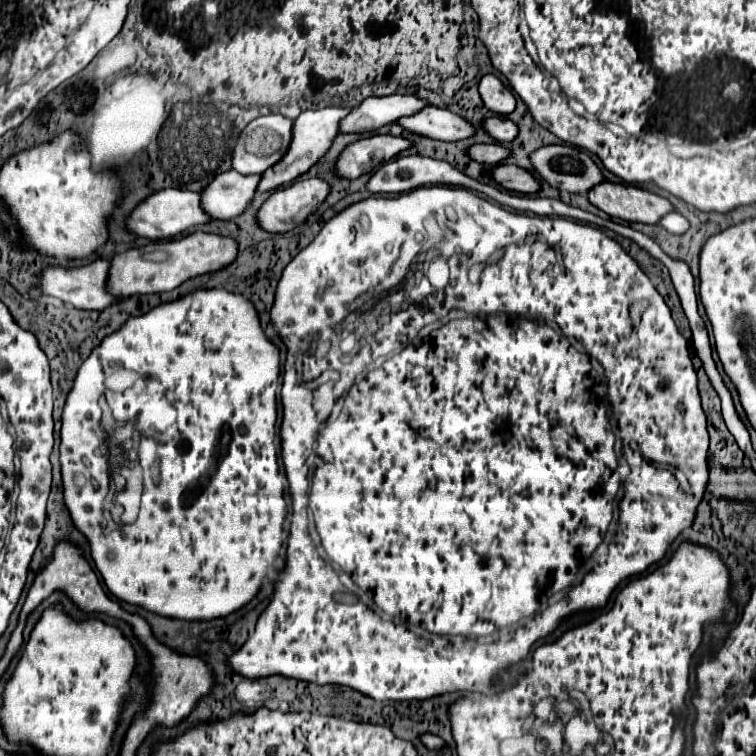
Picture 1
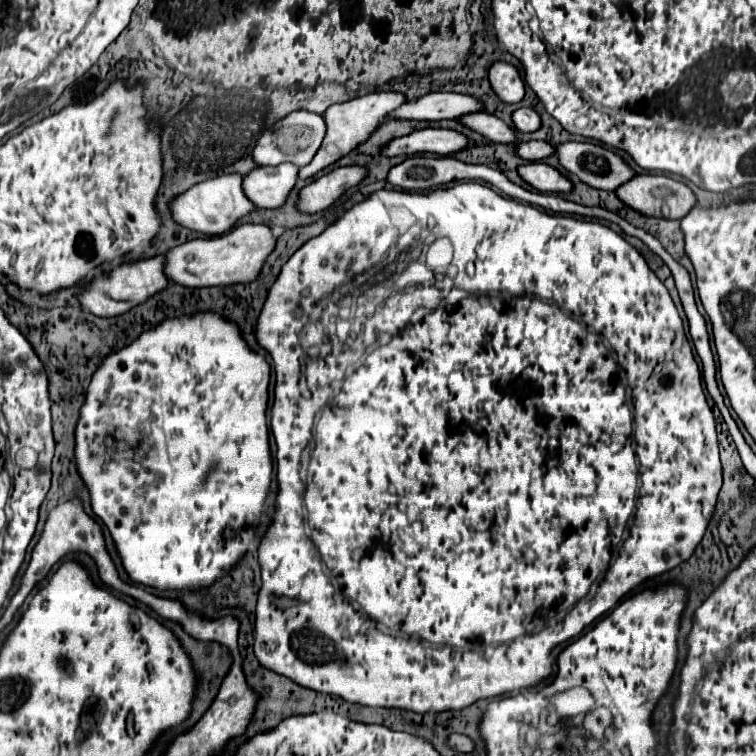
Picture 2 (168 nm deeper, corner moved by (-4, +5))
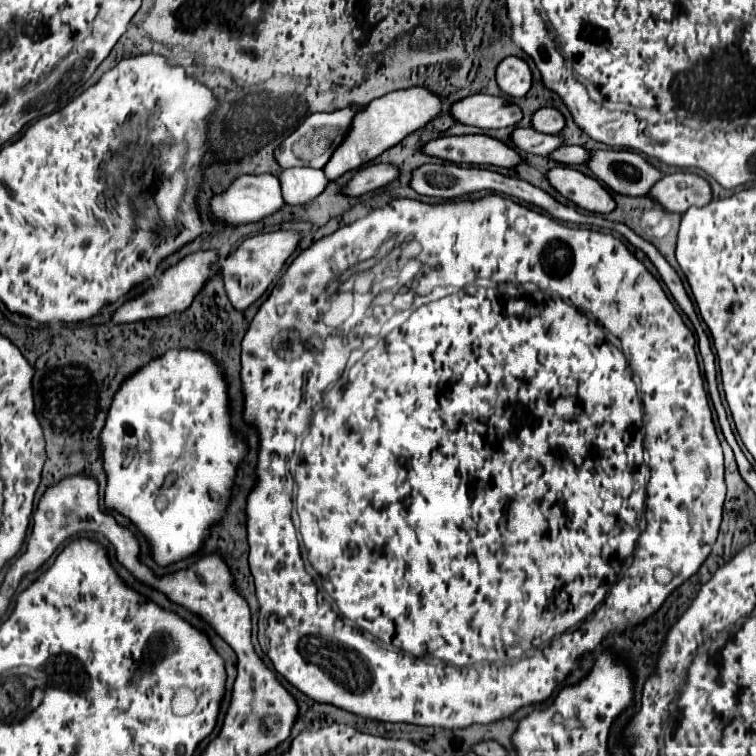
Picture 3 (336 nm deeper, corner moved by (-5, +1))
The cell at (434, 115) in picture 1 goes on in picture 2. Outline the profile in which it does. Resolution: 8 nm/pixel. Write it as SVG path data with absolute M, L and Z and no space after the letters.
M476 112L474 116L466 116L466 120L460 120L468 128L484 134L492 142L502 142L502 144L516 144L516 130L512 130L506 122L500 118L488 114L488 112Z

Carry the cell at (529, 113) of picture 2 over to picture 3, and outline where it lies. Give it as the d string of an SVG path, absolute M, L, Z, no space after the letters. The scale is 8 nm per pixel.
M541 108L533 114L531 126L543 134L559 134L559 130L565 126L565 118L555 108Z

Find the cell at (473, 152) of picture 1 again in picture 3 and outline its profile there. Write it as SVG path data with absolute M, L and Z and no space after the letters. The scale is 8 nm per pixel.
M565 146L565 148L557 148L555 152L551 152L549 158L565 166L577 166L587 160L587 150L581 146Z

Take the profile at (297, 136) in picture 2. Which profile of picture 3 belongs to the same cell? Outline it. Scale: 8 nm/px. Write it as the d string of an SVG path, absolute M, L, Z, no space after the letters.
M349 106L343 110L335 110L335 112L317 112L317 114L307 116L307 120L303 120L303 124L299 124L299 128L287 140L283 140L283 144L279 144L279 148L275 150L277 164L281 168L293 168L293 166L323 168L327 164L327 160L331 158L331 152L339 146L339 142L347 134L351 118L355 116L355 110L359 110L359 108L361 106Z

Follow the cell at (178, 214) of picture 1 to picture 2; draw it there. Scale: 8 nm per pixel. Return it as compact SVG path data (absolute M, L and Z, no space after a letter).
M234 172L234 174L224 174L224 176L218 176L218 178L206 180L202 184L196 184L194 188L180 194L172 202L174 220L178 224L182 224L186 228L192 228L192 230L198 230L206 236L226 234L242 216L256 210L256 204L252 200L248 200L248 196L242 190L242 180L244 178Z

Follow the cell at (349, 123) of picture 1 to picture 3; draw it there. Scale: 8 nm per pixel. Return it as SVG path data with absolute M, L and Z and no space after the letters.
M473 94L451 104L449 114L455 122L477 126L477 128L505 128L515 126L521 120L521 110L505 98L487 94Z

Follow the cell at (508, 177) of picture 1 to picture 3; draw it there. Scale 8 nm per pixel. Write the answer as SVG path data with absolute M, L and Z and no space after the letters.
M555 166L545 174L545 178L561 196L569 198L583 210L607 214L615 208L611 194L595 178L575 168Z

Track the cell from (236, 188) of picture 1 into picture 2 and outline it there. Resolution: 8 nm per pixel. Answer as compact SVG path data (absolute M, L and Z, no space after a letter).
M290 162L258 168L258 172L244 176L246 196L250 196L258 208L280 208L298 182L298 170L300 168Z

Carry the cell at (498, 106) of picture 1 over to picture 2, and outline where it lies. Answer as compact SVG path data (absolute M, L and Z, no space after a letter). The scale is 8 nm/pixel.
M494 62L490 66L490 84L502 102L516 104L524 98L524 80L514 64Z

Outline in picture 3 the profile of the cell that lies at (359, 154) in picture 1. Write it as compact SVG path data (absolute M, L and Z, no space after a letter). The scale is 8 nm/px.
M485 134L435 138L423 144L421 152L453 164L493 164L501 168L521 164L521 154L517 150Z

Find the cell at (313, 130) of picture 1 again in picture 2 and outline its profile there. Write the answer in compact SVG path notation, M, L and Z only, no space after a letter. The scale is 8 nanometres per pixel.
M370 92L366 96L358 96L354 100L348 100L348 102L342 102L342 104L334 104L330 106L324 116L326 116L326 138L322 142L322 148L318 150L318 154L314 156L314 160L300 168L300 178L312 178L316 176L320 170L328 168L330 164L338 162L342 156L350 154L352 150L356 150L362 142L366 142L374 132L376 128L388 120L390 112L394 112L398 106L402 106L406 102L406 96L400 94L400 92Z

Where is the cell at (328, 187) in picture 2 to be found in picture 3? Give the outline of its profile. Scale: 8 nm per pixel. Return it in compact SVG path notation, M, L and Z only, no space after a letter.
M371 164L365 168L359 168L355 172L355 176L343 186L343 194L345 196L361 196L365 192L383 188L385 184L389 184L391 180L397 178L397 168L391 164Z

